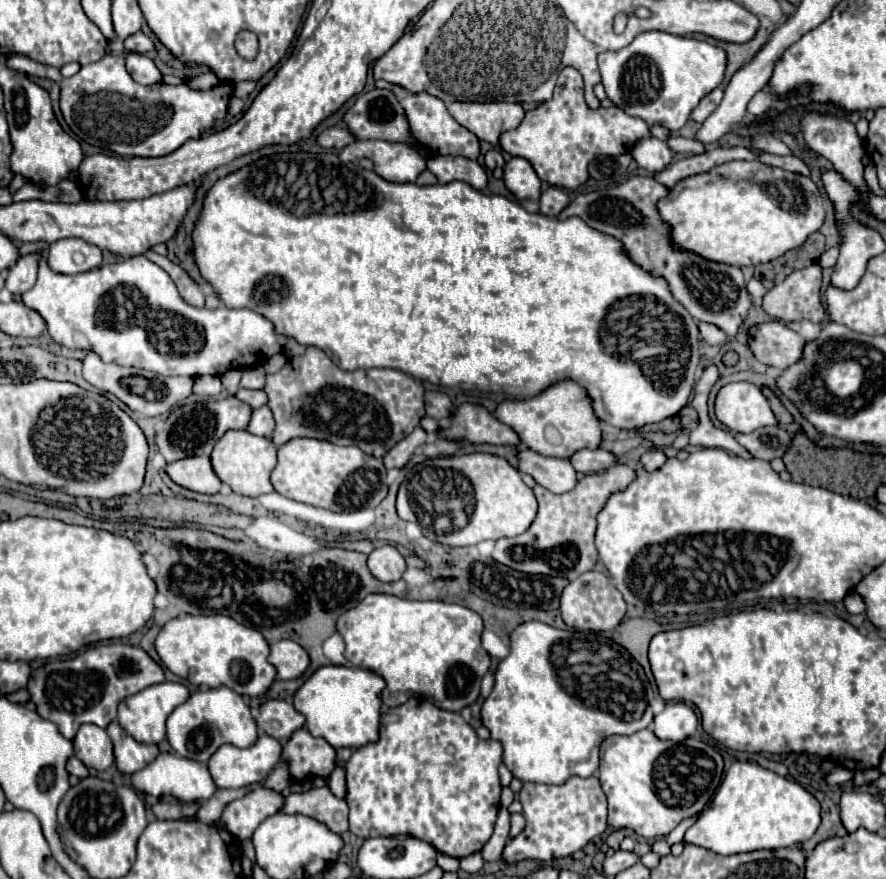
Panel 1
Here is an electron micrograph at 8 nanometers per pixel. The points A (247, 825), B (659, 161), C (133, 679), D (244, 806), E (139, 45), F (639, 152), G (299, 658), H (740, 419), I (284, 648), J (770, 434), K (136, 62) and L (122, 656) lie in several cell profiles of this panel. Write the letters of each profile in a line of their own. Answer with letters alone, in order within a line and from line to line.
A D
B F
C L
E
G I
H
J
K

